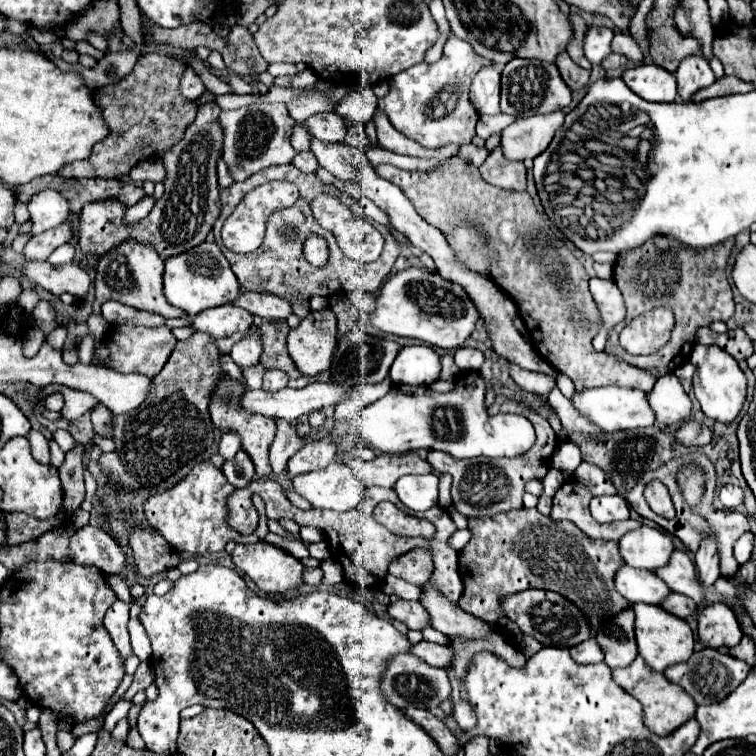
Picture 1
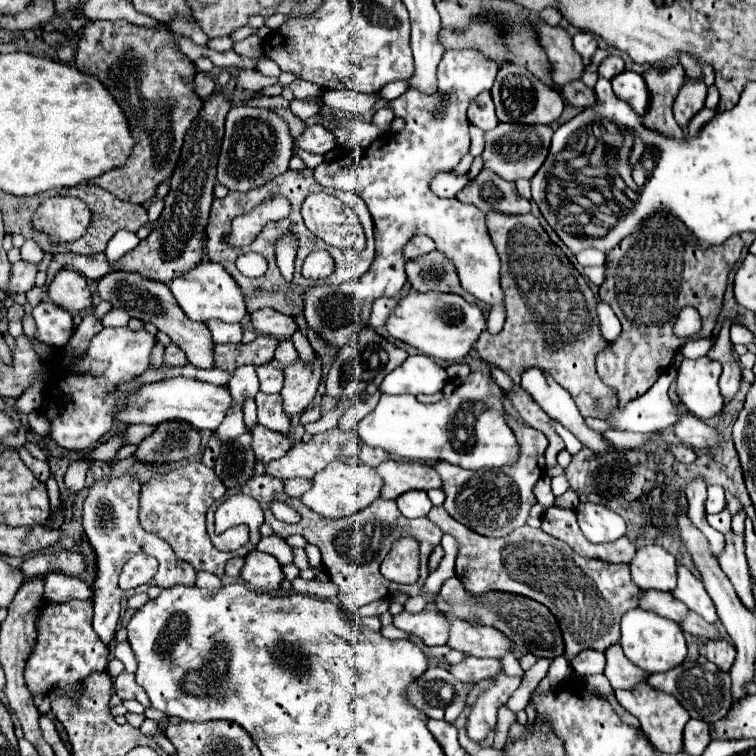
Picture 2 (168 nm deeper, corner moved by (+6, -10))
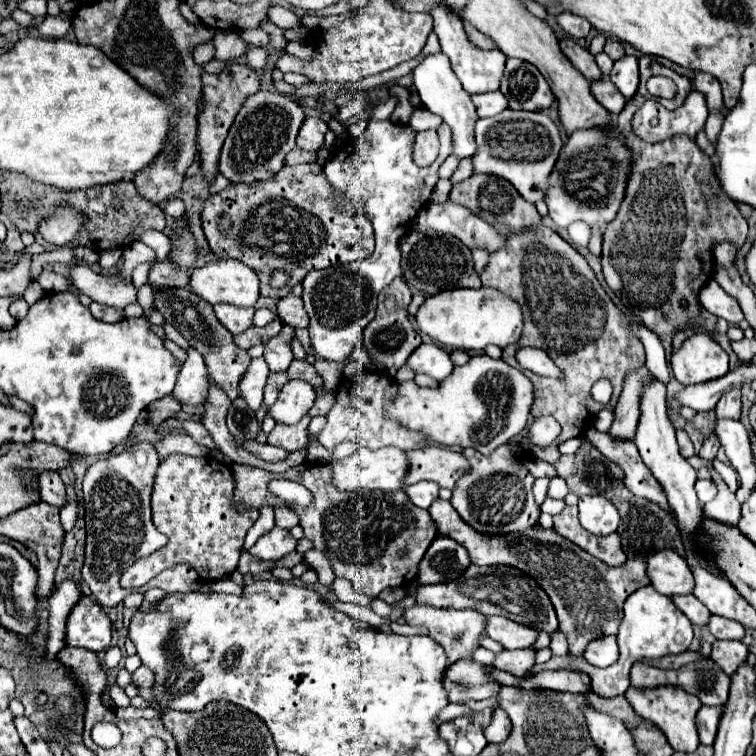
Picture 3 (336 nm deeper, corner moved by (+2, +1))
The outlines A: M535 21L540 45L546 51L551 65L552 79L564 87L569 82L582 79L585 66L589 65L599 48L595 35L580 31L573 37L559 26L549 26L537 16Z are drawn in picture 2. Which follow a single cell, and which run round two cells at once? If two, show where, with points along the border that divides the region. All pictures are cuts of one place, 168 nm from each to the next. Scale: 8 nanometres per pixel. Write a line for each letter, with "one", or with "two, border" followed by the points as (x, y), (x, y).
A: two, border (572, 37), (573, 48), (586, 65)

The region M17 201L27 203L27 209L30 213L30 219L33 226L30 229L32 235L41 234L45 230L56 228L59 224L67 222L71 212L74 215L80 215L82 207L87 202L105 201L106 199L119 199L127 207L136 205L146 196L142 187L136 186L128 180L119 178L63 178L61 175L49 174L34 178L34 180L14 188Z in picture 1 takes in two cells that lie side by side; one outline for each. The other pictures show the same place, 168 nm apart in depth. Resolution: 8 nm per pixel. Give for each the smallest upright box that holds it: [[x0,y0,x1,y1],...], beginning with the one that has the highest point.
[[14,174,146,215],[27,189,71,235]]

